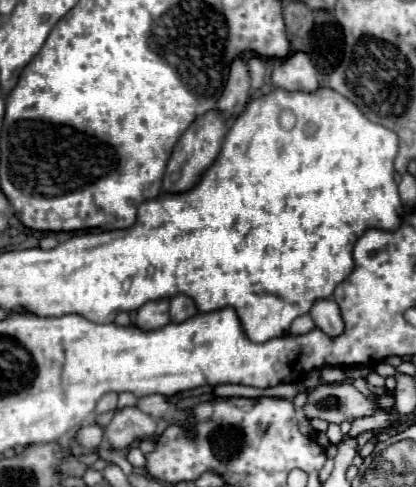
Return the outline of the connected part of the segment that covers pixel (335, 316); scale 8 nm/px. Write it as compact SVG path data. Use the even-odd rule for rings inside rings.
M332 298L316 302L314 310L310 310L310 316L316 322L316 326L330 338L336 338L344 332L344 320L342 320L340 306Z

